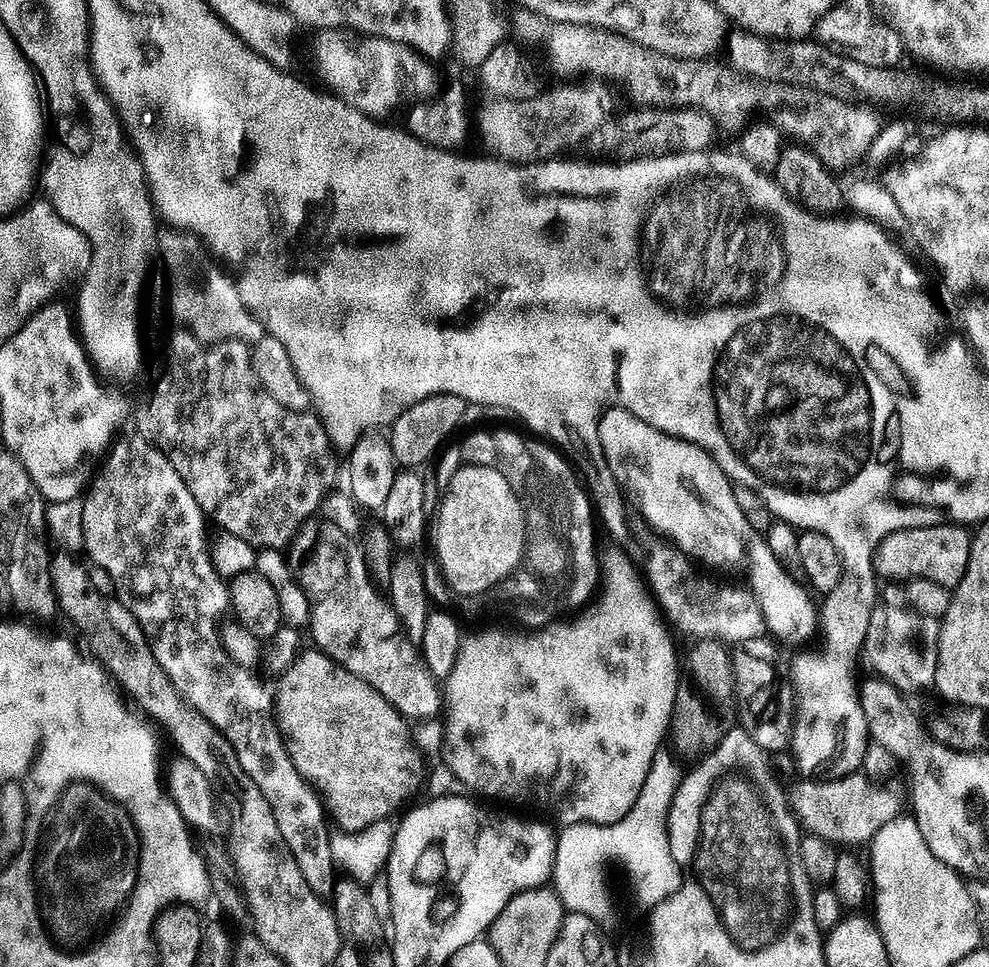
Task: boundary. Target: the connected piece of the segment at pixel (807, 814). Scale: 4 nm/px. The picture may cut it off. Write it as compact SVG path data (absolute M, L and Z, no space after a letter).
M864 774L797 779L786 792L789 809L807 835L826 838L837 846L867 845L901 811L900 802L892 793L883 792L867 779L871 780Z

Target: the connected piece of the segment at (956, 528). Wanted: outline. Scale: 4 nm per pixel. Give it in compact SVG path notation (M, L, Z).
M949 523L891 532L886 538L882 538L872 556L875 575L885 576L888 580L896 580L895 582L929 580L938 582L943 588L955 589L958 577L966 574L966 545L970 540L969 534L967 527Z

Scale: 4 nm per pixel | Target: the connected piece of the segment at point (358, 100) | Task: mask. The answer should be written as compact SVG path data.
M341 26L321 28L315 34L312 56L316 59L317 74L324 79L323 87L365 116L388 118L399 108L407 109L428 102L437 95L433 61L421 55L411 44L386 36L361 34Z

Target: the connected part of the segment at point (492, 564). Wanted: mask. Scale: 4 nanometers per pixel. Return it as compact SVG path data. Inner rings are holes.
M488 464L460 466L448 480L448 489L440 504L440 517L434 520L434 532L435 528L438 567L444 572L453 593L461 597L479 597L487 588L488 591L495 589L496 584L507 579L523 561L524 506L499 468Z

